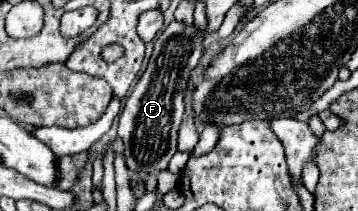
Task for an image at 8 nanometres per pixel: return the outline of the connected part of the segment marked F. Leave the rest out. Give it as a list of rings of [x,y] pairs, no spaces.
[[[174,20],[160,36],[156,36],[148,68],[134,86],[120,114],[118,136],[124,142],[126,166],[132,172],[158,174],[160,170],[168,168],[170,158],[176,154],[176,136],[184,118],[184,94],[188,88],[188,78],[202,52],[202,36],[194,26],[184,26]]]

